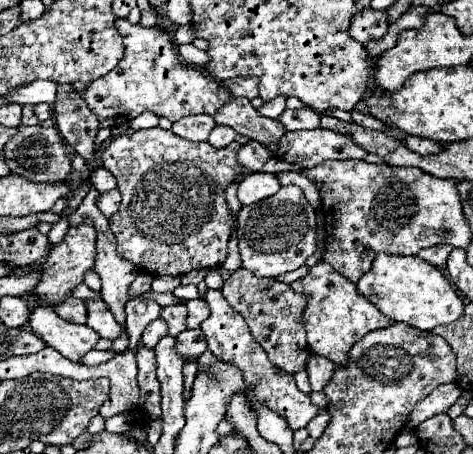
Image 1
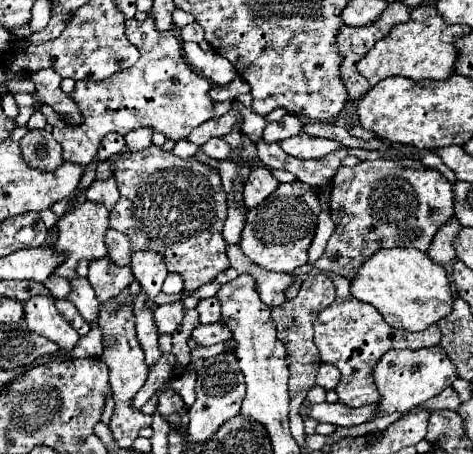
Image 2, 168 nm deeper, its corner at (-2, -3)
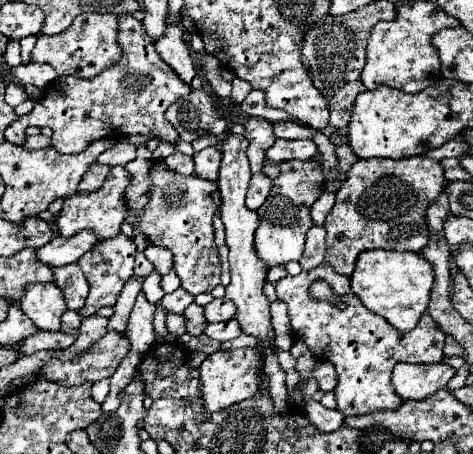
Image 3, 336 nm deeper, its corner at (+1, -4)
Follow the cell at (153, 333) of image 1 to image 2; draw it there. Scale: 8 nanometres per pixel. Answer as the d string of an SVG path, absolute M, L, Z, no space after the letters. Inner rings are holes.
M169 303L161 305L155 309L155 327L159 335L171 335L183 319L183 305L179 303Z

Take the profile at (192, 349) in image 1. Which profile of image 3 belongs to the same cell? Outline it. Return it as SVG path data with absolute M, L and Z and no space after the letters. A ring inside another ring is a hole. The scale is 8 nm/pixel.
M230 320L230 322L218 322L218 324L208 324L204 334L208 334L210 338L218 340L218 342L226 342L226 340L232 340L232 338L238 338L242 334L242 328L236 320Z

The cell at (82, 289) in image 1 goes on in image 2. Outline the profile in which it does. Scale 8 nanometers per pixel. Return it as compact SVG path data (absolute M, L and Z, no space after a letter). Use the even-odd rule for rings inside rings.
M47 279L45 281L45 287L49 289L49 291L53 291L53 295L55 297L59 297L59 299L65 299L73 289L71 289L71 283L67 281L67 279Z

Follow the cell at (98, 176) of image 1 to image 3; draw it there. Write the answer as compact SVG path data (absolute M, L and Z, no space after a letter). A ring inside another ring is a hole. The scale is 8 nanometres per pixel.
M116 142L112 148L108 148L106 152L102 152L98 156L100 164L108 164L108 166L126 166L128 162L132 162L136 158L136 146L128 144L128 142Z

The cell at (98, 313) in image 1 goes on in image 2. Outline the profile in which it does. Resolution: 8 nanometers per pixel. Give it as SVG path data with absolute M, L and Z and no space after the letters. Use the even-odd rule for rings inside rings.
M79 277L79 279L75 279L75 283L71 283L71 287L75 287L75 291L71 291L71 295L67 299L79 309L79 313L83 315L83 319L89 325L97 325L97 319L99 319L99 301L97 301L89 281Z

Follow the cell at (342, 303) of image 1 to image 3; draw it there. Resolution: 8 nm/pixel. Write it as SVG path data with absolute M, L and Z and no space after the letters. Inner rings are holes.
M322 262L320 266L316 266L314 270L302 270L298 276L286 276L282 280L278 280L274 284L276 288L276 296L280 302L284 302L288 306L288 316L290 316L290 324L294 330L294 336L298 340L304 340L304 344L308 346L308 350L318 358L318 360L328 360L336 366L338 372L338 386L334 388L336 394L336 402L338 402L338 410L344 416L362 416L366 412L374 412L374 410L396 410L400 408L400 404L404 402L392 388L392 370L396 364L400 362L408 362L408 364L436 364L442 362L444 354L442 354L442 346L444 346L444 332L440 330L440 326L432 320L432 316L422 314L418 326L410 332L400 332L398 328L394 328L392 324L388 324L384 318L380 318L378 314L370 312L350 290L350 280L348 276L338 274L332 266L328 266L326 262ZM316 280L324 280L328 282L328 286L332 288L334 296L346 304L346 308L338 308L328 300L316 300L308 294L312 282Z

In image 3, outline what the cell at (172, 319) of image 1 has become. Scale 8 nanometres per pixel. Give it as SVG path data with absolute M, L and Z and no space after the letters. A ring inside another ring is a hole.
M192 302L192 304L184 310L184 316L186 316L186 322L188 322L188 326L186 326L188 334L190 334L190 336L200 336L200 334L204 332L206 324L208 324L206 318L204 318L204 308Z

